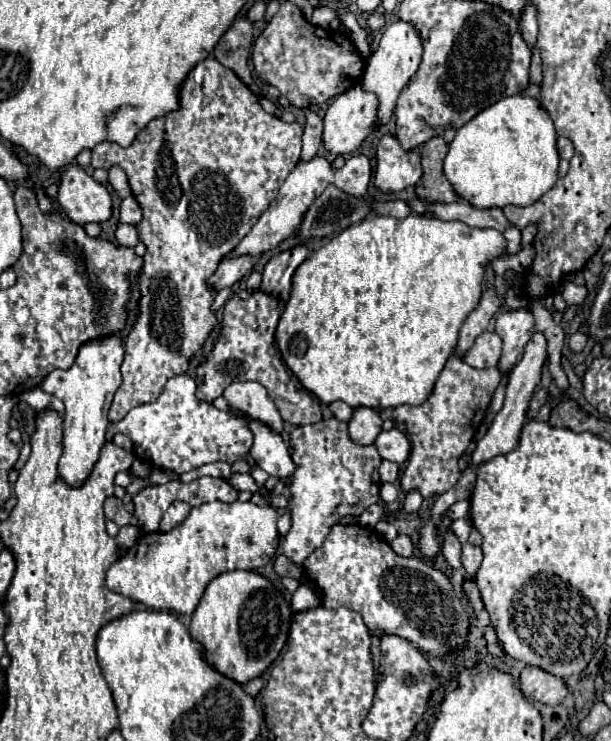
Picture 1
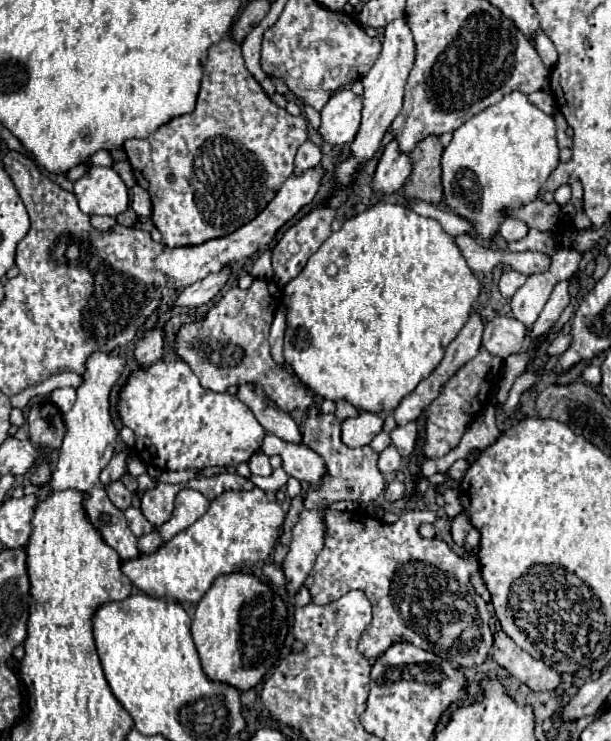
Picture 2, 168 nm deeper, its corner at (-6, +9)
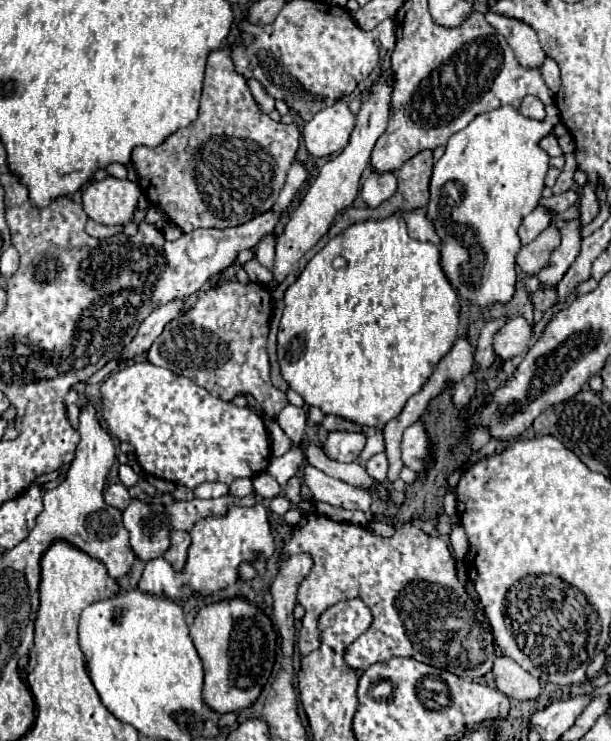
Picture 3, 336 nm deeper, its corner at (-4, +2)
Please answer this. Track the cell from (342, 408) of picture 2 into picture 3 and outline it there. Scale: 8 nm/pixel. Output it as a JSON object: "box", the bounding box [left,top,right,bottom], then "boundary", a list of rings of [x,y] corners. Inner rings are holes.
{"box":[322,415,362,431],"boundary":[[[326,415],[322,421],[322,427],[326,431],[362,431],[362,427],[358,423],[346,421],[346,419],[336,417],[336,415]]]}

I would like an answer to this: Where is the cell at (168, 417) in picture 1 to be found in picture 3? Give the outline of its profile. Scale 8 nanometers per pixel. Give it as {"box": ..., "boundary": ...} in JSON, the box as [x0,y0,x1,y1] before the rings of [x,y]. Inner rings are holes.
{"box":[100,361,270,489],"boundary":[[[148,361],[132,363],[116,373],[110,373],[110,377],[100,385],[100,393],[102,417],[108,425],[108,431],[134,447],[136,459],[148,475],[196,489],[198,485],[212,481],[230,485],[240,477],[252,479],[264,473],[270,463],[270,437],[262,417],[248,407],[236,407],[234,403],[218,399],[216,395],[188,381],[184,375],[176,375]]]}

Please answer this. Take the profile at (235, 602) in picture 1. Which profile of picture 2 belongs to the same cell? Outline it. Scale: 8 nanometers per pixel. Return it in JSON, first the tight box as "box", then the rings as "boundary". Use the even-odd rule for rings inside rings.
{"box":[192,572,288,690],"boundary":[[[244,572],[222,574],[196,606],[192,620],[192,638],[202,660],[202,668],[210,680],[238,686],[238,690],[254,688],[264,674],[276,664],[278,652],[288,634],[288,610],[280,596],[272,596],[272,588],[260,578]]]}

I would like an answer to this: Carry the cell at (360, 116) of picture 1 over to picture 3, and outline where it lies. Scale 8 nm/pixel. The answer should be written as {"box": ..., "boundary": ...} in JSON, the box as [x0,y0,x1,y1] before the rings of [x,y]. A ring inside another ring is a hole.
{"box":[302,101,356,159],"boundary":[[[336,101],[332,107],[328,107],[324,111],[318,111],[302,129],[302,137],[304,137],[304,145],[306,145],[308,153],[316,159],[338,155],[348,145],[350,133],[354,129],[354,121],[356,121],[356,117],[350,113],[346,101]]]}

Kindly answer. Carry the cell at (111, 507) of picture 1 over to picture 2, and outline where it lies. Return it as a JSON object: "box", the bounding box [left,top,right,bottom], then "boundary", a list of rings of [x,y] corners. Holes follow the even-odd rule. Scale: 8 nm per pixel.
{"box":[106,482,132,510],"boundary":[[[112,482],[112,484],[106,488],[106,494],[108,494],[110,502],[112,502],[118,510],[130,508],[132,494],[130,494],[130,490],[126,490],[126,486],[124,486],[122,482]]]}

